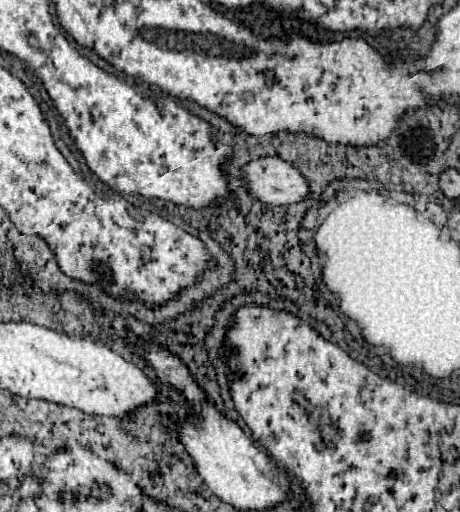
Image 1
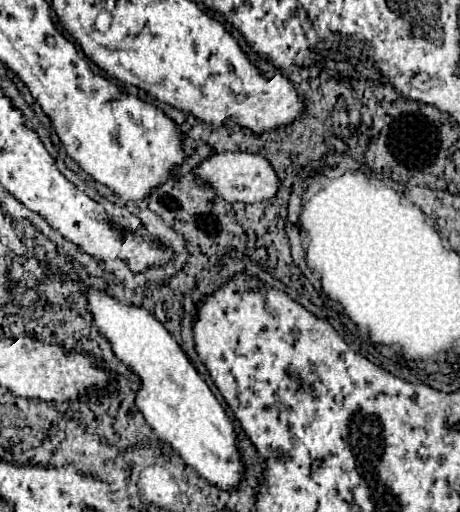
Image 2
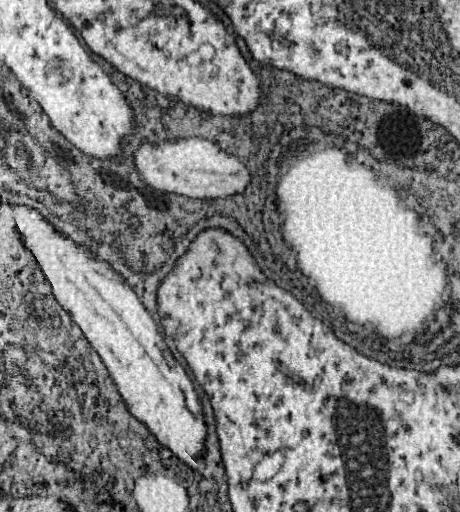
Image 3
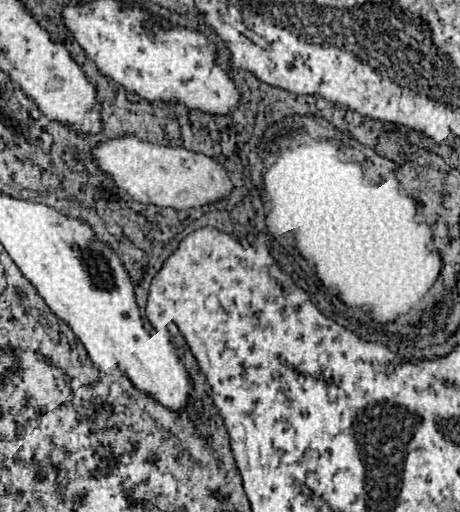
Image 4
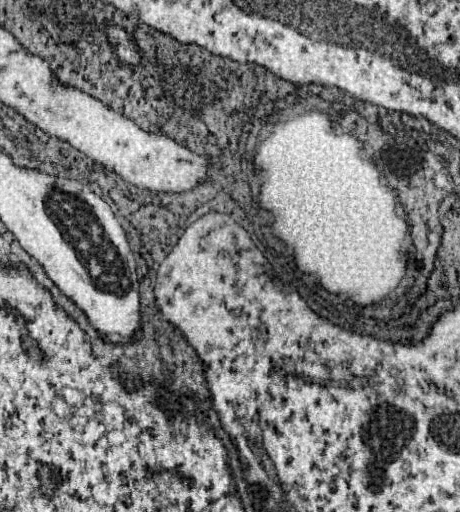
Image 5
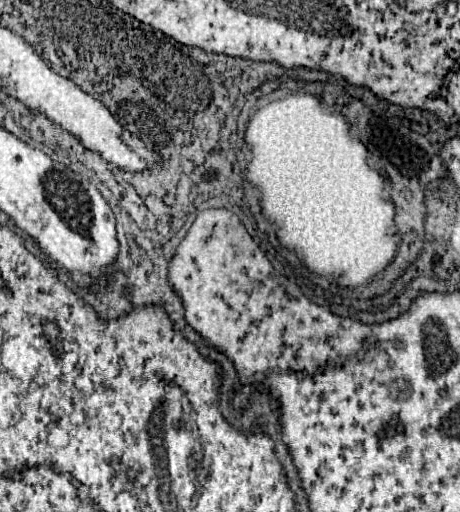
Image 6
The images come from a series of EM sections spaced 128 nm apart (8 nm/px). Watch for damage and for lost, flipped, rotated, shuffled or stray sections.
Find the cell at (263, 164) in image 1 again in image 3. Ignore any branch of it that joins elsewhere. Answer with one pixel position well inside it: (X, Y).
(196, 168)

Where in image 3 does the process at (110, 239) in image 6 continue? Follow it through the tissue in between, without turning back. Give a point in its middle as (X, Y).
(109, 314)

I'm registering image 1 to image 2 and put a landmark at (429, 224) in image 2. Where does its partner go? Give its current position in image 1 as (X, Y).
(430, 226)

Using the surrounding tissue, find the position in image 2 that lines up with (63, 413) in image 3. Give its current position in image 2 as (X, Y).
(62, 400)

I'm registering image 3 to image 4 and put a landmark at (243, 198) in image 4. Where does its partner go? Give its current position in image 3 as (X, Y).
(245, 184)

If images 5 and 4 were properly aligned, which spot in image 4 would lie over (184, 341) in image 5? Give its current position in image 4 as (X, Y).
(192, 335)

